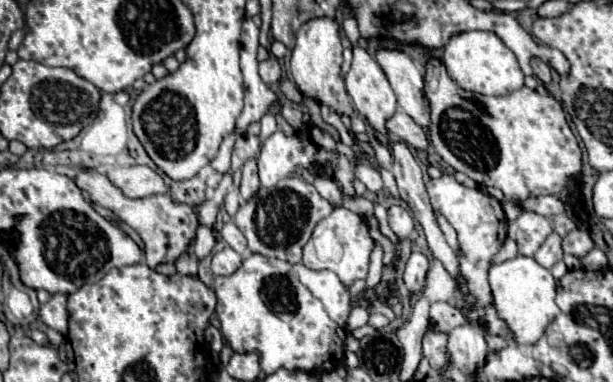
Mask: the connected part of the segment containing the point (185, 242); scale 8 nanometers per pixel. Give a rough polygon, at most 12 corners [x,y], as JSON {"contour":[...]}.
{"contour":[[100,172],[74,182],[146,244],[146,264],[190,248],[196,214],[168,194],[128,198]]}

